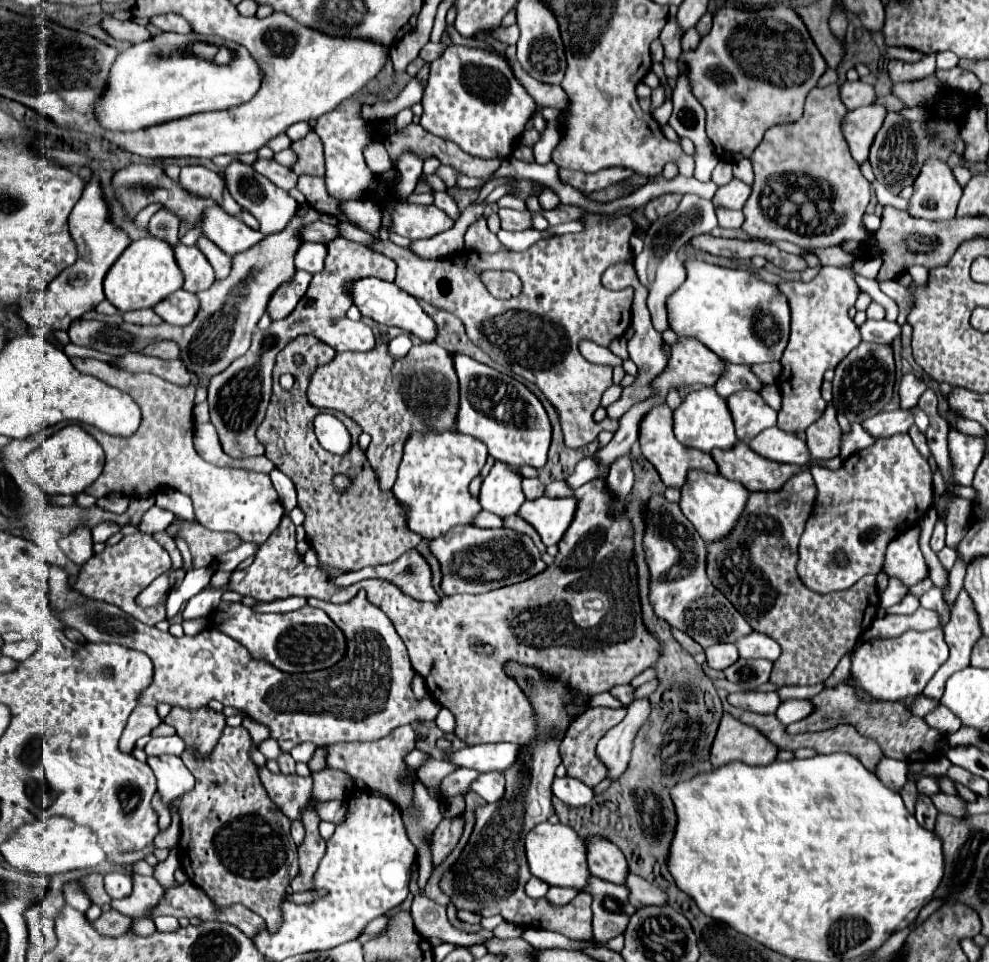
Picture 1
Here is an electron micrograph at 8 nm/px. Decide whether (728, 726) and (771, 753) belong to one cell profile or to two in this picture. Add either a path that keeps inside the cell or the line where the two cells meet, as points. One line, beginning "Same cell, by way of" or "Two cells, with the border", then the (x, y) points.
Same cell, by way of (744, 740)

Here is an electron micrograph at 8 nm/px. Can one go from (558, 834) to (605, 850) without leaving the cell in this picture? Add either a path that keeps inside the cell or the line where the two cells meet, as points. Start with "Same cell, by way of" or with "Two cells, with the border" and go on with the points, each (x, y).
Two cells, with the border (584, 838), (584, 844), (587, 848), (588, 872), (591, 872), (591, 876)

